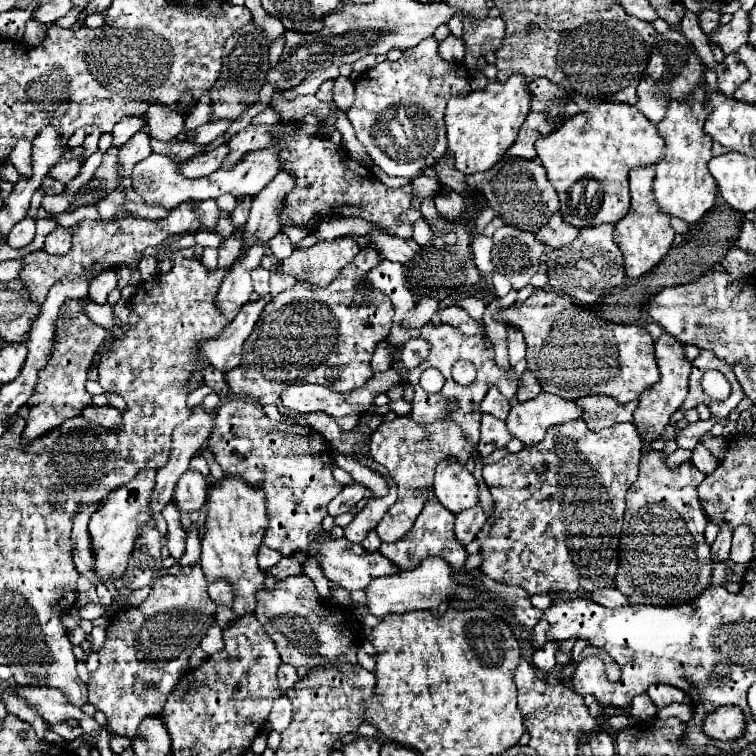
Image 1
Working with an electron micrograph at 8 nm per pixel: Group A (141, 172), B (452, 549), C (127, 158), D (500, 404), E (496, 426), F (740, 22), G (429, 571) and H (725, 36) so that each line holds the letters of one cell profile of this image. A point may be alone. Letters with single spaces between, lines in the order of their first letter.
A
B
C
D
E
F H
G

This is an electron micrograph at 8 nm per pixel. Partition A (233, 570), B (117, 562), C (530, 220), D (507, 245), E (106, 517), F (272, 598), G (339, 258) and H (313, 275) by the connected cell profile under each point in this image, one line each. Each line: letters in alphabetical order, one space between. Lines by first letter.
A
B E
C
D
F
G H

